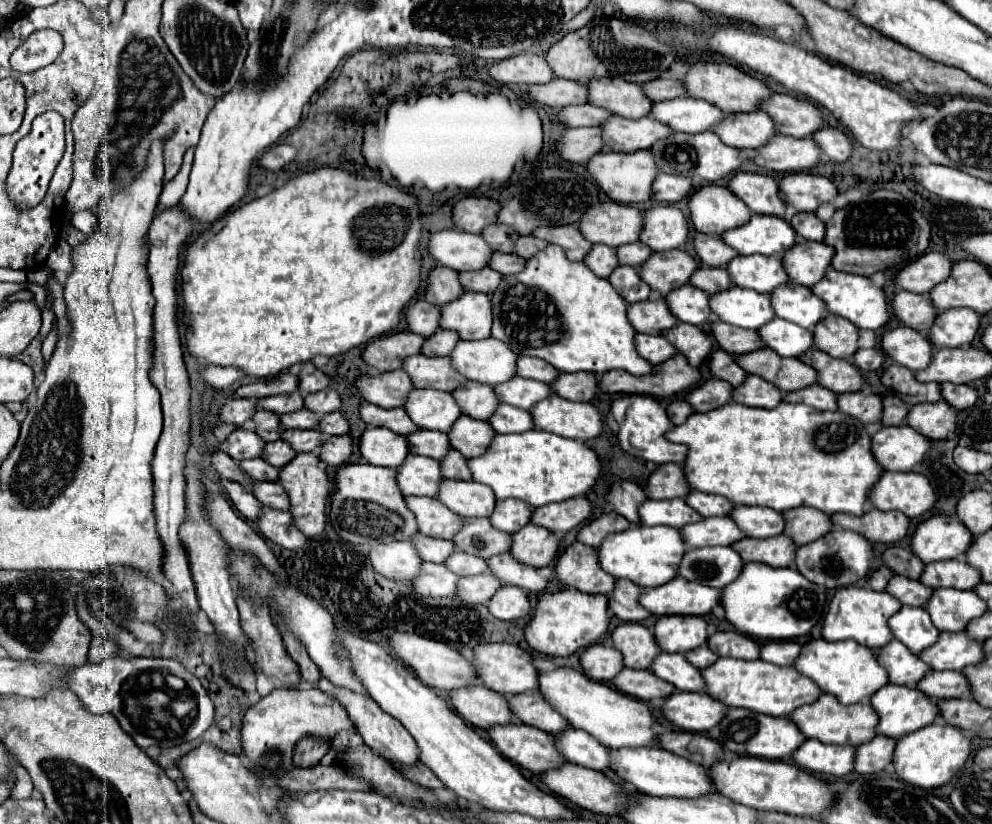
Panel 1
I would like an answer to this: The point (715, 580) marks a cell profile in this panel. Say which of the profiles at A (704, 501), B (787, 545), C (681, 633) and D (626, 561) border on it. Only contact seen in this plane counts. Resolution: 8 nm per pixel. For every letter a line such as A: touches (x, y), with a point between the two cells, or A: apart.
A: apart
B: touches (738, 553)
C: apart
D: touches (680, 562)

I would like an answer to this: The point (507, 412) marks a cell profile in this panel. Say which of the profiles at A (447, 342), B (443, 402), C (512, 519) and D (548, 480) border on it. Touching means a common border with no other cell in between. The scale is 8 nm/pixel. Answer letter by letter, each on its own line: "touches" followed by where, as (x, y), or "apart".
A: apart
B: apart
C: apart
D: touches (516, 433)

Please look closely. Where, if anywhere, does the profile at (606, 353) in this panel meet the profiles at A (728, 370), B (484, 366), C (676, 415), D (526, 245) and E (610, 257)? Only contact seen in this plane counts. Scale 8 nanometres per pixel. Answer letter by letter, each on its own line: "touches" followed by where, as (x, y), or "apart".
A: apart
B: touches (505, 343)
C: apart
D: touches (538, 252)
E: touches (593, 271)

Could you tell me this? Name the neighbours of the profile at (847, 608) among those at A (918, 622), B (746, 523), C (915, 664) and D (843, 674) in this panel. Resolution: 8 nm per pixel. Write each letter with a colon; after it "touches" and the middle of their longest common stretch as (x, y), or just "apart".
A: touches (888, 622)
B: apart
C: touches (885, 645)
D: touches (849, 639)

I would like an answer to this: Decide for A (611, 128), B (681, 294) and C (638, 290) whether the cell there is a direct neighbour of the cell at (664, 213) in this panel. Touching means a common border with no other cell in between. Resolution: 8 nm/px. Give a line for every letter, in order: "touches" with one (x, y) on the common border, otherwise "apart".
A: apart
B: apart
C: apart

